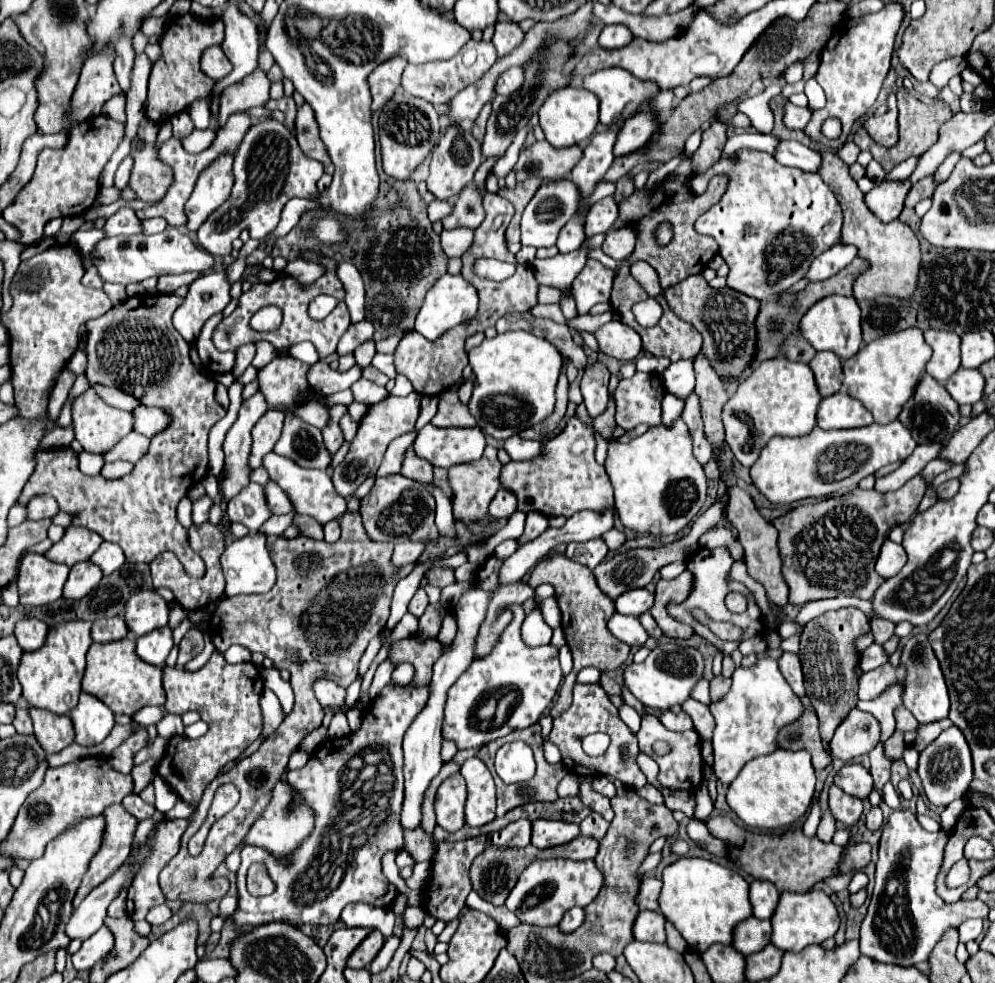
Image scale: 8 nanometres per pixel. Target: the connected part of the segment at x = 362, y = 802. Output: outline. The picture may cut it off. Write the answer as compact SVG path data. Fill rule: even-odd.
M401 662L391 682L379 692L377 698L361 714L361 728L343 738L327 738L309 758L301 770L291 770L287 774L289 784L293 786L295 798L303 800L315 814L315 828L305 838L299 848L293 852L291 864L277 862L273 854L259 846L245 846L241 850L241 868L237 872L237 890L239 906L233 914L233 924L237 932L249 932L255 926L269 922L289 922L293 926L311 924L311 926L329 926L339 920L343 908L351 902L367 902L371 906L389 908L397 896L397 888L381 872L381 856L387 850L403 848L403 830L399 824L404 800L403 750L402 741L405 730L411 726L415 716L425 708L429 700L429 686L413 686L415 670L411 664ZM249 862L265 862L277 890L271 896L251 896L245 888Z

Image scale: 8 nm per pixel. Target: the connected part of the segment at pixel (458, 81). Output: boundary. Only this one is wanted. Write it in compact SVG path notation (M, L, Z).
M469 40L457 56L449 60L437 60L437 62L425 62L425 64L407 64L403 72L403 90L411 96L423 98L431 104L447 104L459 90L465 86L477 82L497 60L497 52L493 50L491 42L477 42Z

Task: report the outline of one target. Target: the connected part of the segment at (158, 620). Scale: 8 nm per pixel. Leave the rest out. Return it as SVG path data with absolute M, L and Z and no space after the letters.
M141 590L125 604L125 622L135 636L143 636L169 620L169 604L155 590Z

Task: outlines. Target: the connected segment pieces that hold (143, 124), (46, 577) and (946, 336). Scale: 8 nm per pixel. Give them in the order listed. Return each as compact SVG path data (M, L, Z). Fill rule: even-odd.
M143 118L139 122L137 138L131 148L133 158L133 172L129 188L135 190L139 200L153 202L165 196L169 186L173 184L173 170L159 160L155 140L157 140L159 124L149 122L149 118Z
M25 554L19 568L19 598L21 604L43 606L61 598L69 566L47 560L43 554Z
M927 328L925 342L931 346L933 356L925 364L925 372L929 372L939 384L945 384L949 376L953 376L959 370L959 336L945 330Z

